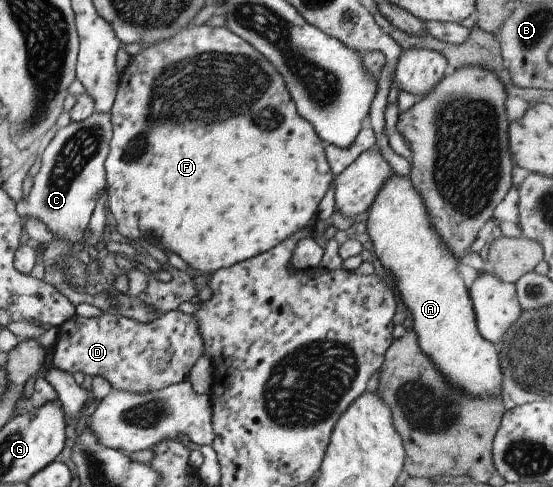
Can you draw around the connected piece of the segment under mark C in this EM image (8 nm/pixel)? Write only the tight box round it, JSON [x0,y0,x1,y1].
[16,113,110,247]

